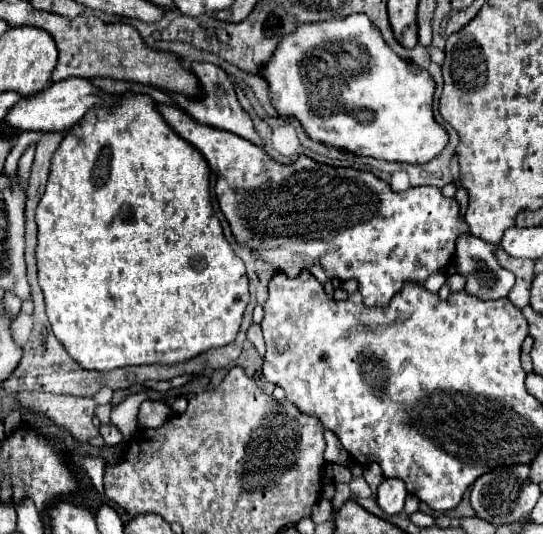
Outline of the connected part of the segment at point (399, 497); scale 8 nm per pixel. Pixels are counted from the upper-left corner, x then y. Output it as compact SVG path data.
M384 479L378 487L376 499L378 499L378 505L390 515L390 513L402 513L402 505L404 505L406 495L408 495L408 491L406 491L404 481Z

